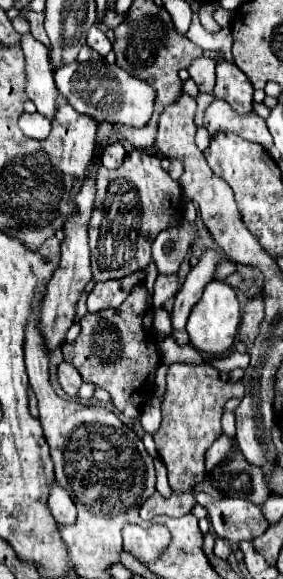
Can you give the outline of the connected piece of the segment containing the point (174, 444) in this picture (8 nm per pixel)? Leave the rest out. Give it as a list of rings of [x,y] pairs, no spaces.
[[[168,365],[166,395],[162,401],[162,423],[154,433],[156,449],[168,469],[168,481],[172,491],[192,491],[206,475],[204,453],[222,435],[220,417],[228,399],[244,397],[244,381],[222,381],[220,373],[212,365]]]

